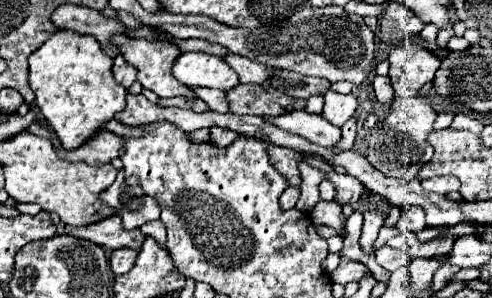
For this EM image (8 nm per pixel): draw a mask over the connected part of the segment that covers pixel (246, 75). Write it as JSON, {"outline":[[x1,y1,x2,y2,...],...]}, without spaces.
{"outline":[[227,52,223,56,223,60,239,74,239,82,249,82,249,84,263,84,271,74,273,74,273,68,267,68,267,66,261,66,245,56,239,56,239,54,231,54]]}

